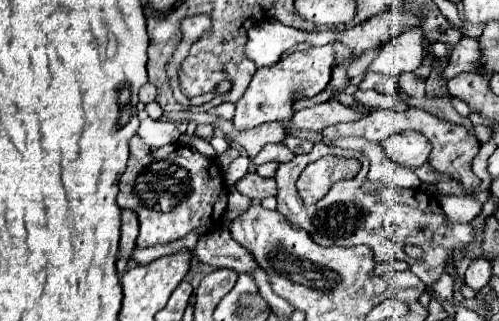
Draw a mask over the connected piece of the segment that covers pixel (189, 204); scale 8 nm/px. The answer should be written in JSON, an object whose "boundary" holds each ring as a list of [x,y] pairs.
{"boundary":[[[140,136],[130,140],[130,158],[124,174],[118,180],[118,206],[130,208],[140,218],[140,234],[136,246],[148,248],[156,244],[168,244],[194,230],[198,234],[210,234],[220,226],[226,210],[226,186],[224,174],[218,162],[208,160],[190,146],[166,144],[162,148],[146,146]]]}

